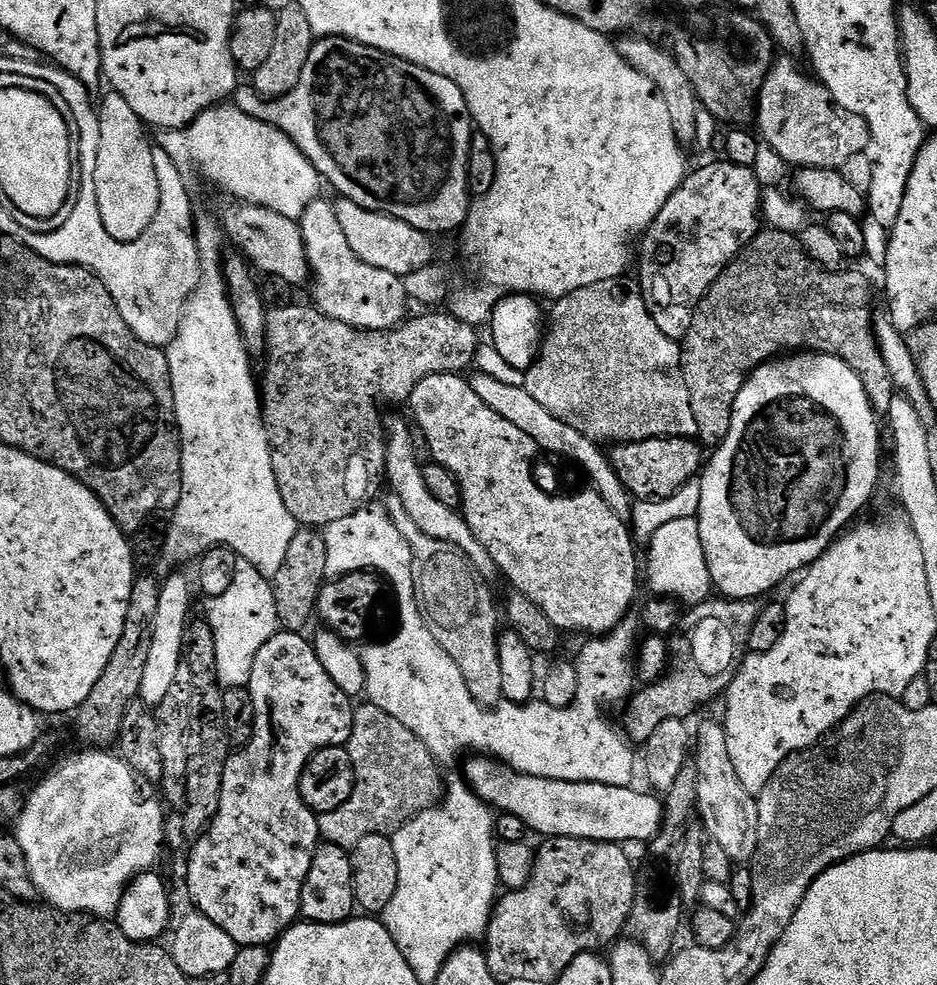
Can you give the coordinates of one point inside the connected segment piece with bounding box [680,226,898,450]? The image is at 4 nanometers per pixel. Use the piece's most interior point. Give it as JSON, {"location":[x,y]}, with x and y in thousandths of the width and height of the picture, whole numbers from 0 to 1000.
{"location":[825,303]}

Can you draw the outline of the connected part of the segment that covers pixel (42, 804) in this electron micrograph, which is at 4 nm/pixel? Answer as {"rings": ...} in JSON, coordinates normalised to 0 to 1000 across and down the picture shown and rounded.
{"rings":[[[85,761],[82,768],[73,768],[61,780],[55,780],[38,797],[34,800],[34,805],[28,808],[23,819],[16,829],[17,842],[15,848],[19,859],[23,859],[23,867],[30,876],[30,889],[34,897],[38,901],[39,907],[48,910],[50,917],[60,925],[69,928],[97,928],[102,932],[123,931],[126,920],[130,916],[130,908],[136,904],[137,896],[144,889],[152,888],[153,885],[165,882],[166,872],[171,869],[171,864],[175,861],[175,822],[177,816],[169,807],[168,801],[161,795],[155,794],[145,787],[145,783],[137,777],[133,772],[129,772],[127,766],[115,761]]]}

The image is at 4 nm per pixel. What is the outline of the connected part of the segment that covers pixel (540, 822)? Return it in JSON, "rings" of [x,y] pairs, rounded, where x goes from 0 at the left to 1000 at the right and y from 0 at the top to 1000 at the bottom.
{"rings":[[[504,765],[495,776],[494,791],[501,800],[518,812],[526,821],[543,824],[557,830],[557,835],[569,845],[577,845],[577,850],[603,849],[618,853],[636,853],[648,857],[670,859],[673,853],[694,855],[704,846],[704,837],[709,832],[709,818],[703,807],[695,803],[682,804],[679,798],[640,797],[634,794],[596,793],[581,789],[568,789],[553,784],[545,776],[537,775],[520,765]]]}

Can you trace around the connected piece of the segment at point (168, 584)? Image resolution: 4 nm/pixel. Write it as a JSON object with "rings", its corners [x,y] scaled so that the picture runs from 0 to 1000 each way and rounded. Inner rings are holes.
{"rings":[[[184,585],[179,590],[176,588],[169,607],[169,623],[164,623],[164,648],[160,652],[160,669],[156,671],[147,708],[157,719],[165,721],[170,717],[185,694],[192,672],[196,670],[196,644],[203,632],[201,620],[204,617],[205,601],[201,598],[200,587]]]}

